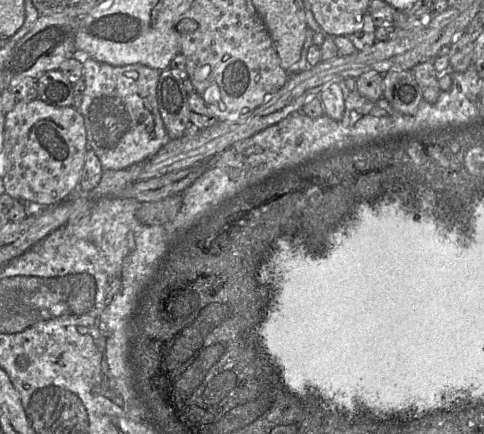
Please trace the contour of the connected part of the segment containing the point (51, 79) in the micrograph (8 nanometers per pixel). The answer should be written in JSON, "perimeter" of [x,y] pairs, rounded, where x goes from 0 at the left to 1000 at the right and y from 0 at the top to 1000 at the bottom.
{"perimeter":[[[122,164],[95,166],[76,184],[81,230],[118,247],[151,242],[151,194]]]}

